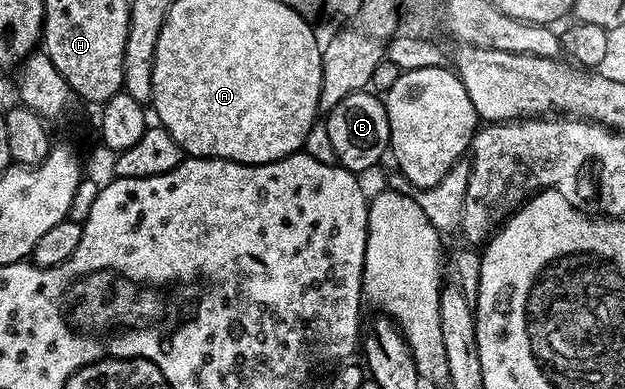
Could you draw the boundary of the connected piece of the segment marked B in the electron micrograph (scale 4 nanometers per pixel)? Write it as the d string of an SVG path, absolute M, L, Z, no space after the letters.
M368 89L356 90L351 96L343 96L335 108L327 111L325 134L338 163L354 172L369 170L389 150L389 121L384 101Z

